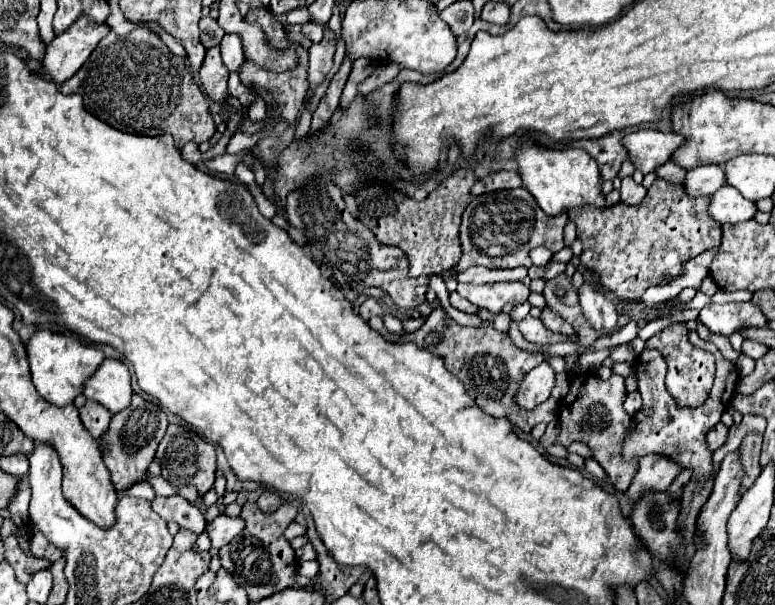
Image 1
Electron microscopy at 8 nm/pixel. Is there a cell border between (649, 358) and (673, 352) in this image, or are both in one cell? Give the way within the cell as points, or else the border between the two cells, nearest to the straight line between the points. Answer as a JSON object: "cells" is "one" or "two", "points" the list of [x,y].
{"cells":"two","points":[[646,347],[657,349],[663,355],[663,360],[665,360],[666,364],[666,389],[679,406],[686,406]]}

